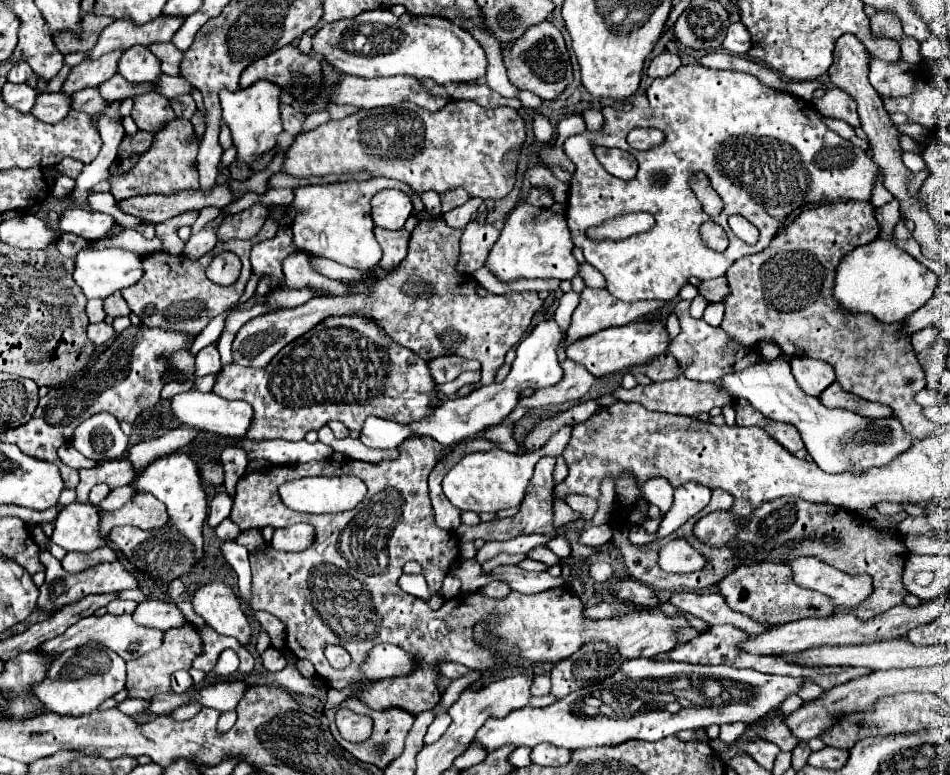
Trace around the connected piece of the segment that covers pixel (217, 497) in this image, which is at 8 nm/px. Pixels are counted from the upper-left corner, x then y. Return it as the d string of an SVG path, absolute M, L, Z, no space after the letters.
M228 492L214 494L214 498L210 502L210 512L208 512L208 526L216 528L224 518L228 518L232 504L234 504L234 496L230 496Z

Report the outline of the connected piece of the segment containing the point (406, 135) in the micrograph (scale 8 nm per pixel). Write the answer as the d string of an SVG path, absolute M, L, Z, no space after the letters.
M452 100L444 110L428 112L412 102L384 106L378 110L362 110L344 120L332 120L318 126L312 132L300 134L292 148L286 152L284 168L294 176L328 176L328 174L346 174L346 172L370 172L372 176L386 176L400 182L406 182L416 192L446 192L450 188L464 188L472 198L504 198L512 186L518 164L506 162L510 150L522 150L526 140L526 124L518 110L514 108L482 108L470 100Z

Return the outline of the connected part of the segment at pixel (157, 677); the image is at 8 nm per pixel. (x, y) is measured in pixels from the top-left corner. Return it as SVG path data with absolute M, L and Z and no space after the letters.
M186 624L182 628L172 628L164 632L164 644L158 650L152 650L136 660L128 662L128 682L126 690L130 698L154 698L156 694L170 692L170 674L182 668L190 668L194 658L199 653L200 636L192 624Z

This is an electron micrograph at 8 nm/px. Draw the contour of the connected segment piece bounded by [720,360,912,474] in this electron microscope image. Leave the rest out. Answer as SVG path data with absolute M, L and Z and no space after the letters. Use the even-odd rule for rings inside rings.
M770 360L770 362L748 366L740 372L726 374L720 380L720 386L732 398L746 398L764 416L796 426L800 430L808 454L824 472L832 472L832 474L844 470L858 472L858 470L868 470L872 466L884 466L900 452L910 448L912 444L912 436L900 426L896 418L870 420L850 410L830 410L818 398L804 394L796 384L790 372L790 364L786 360ZM860 430L874 430L876 434L880 434L880 438L872 442L854 442L854 436Z

